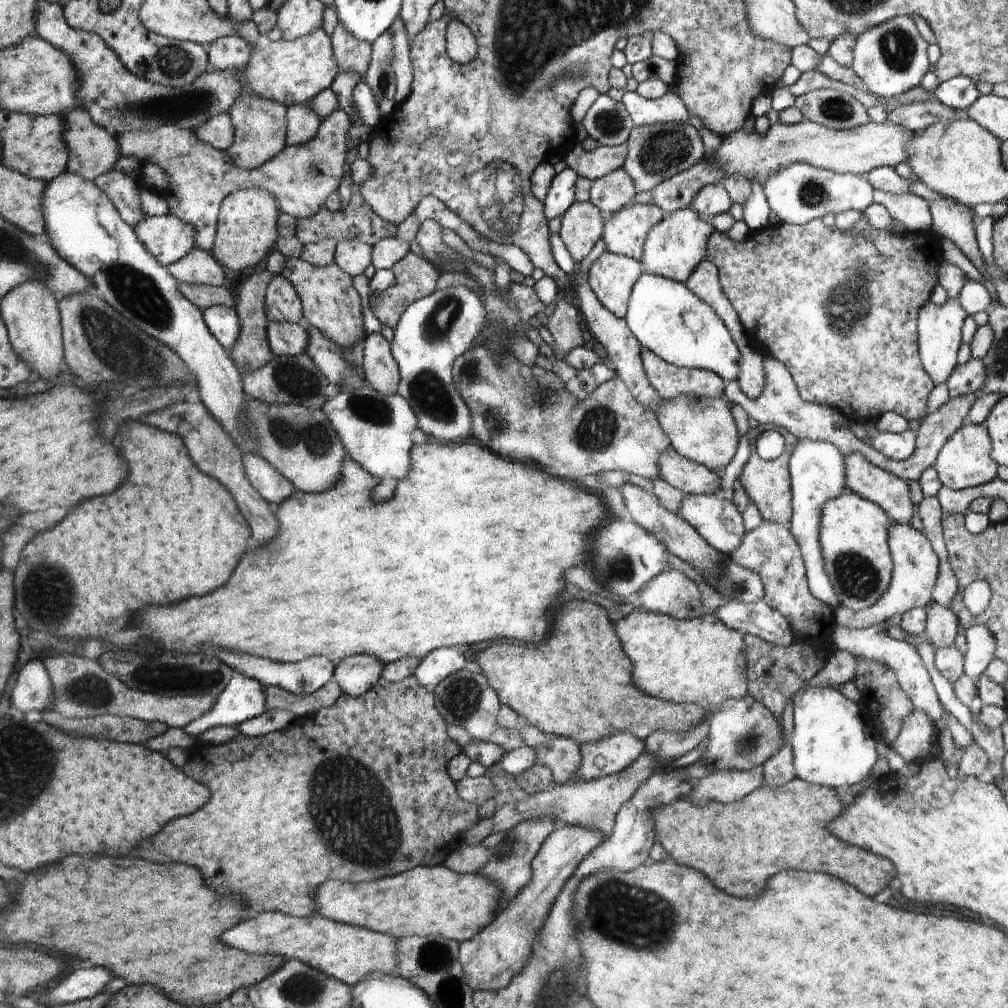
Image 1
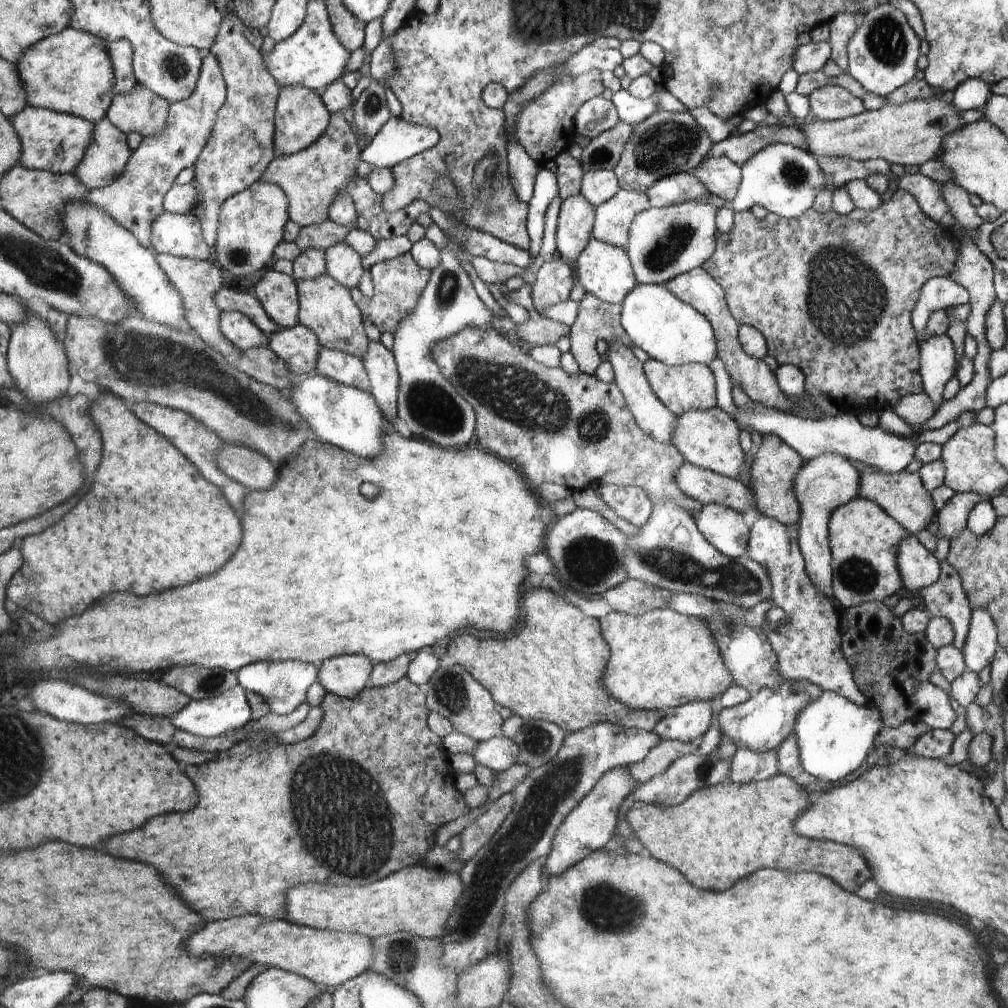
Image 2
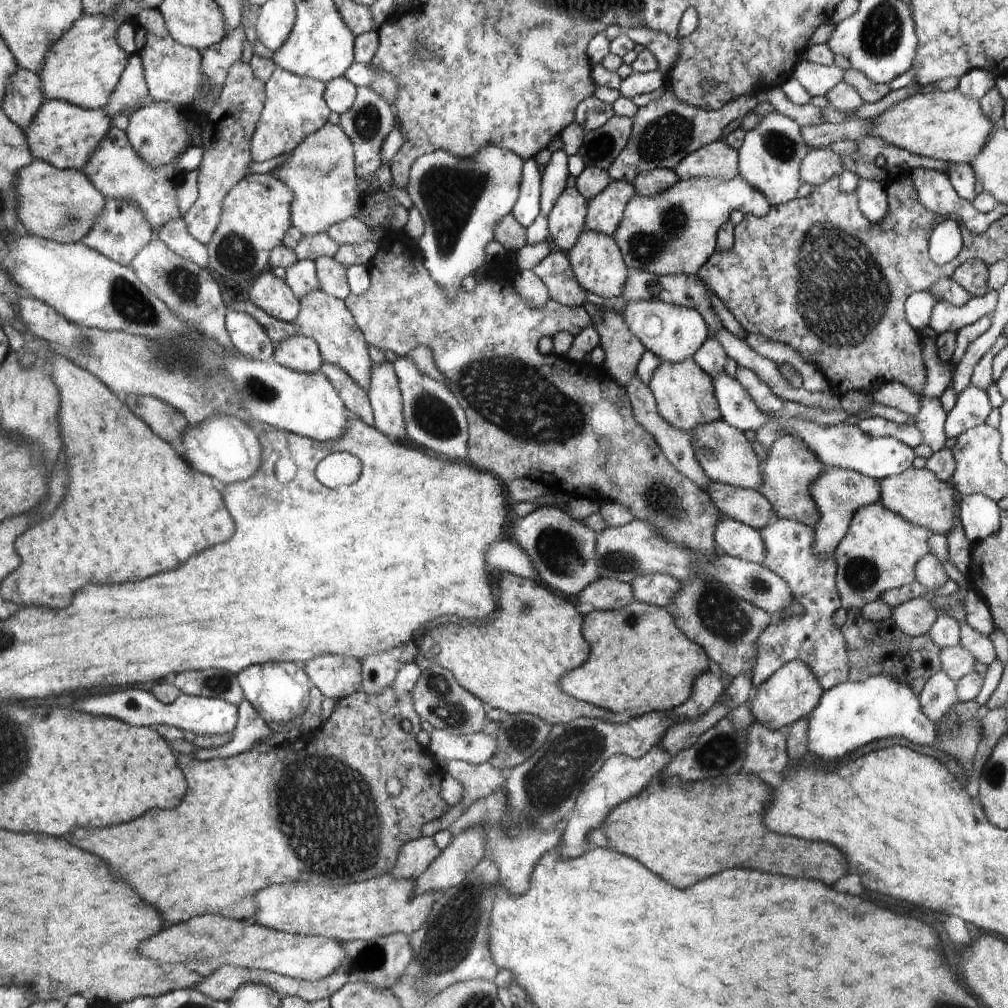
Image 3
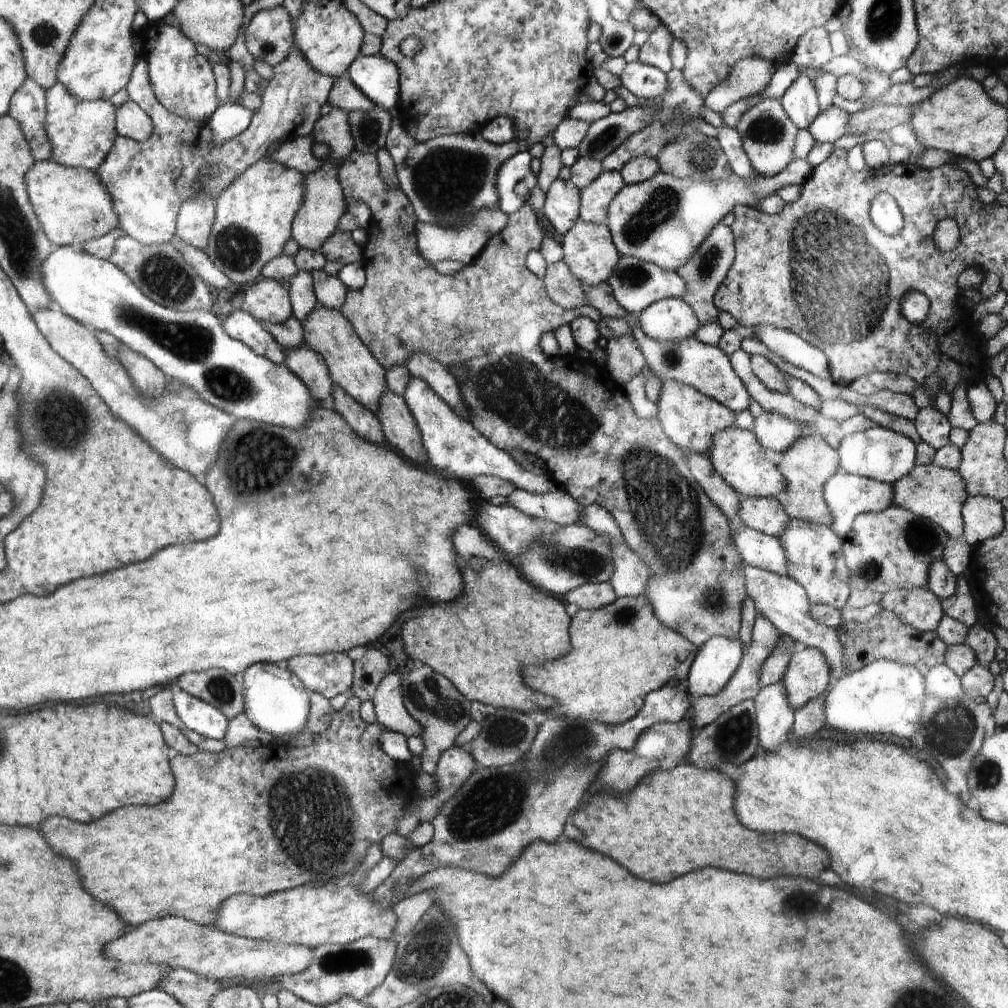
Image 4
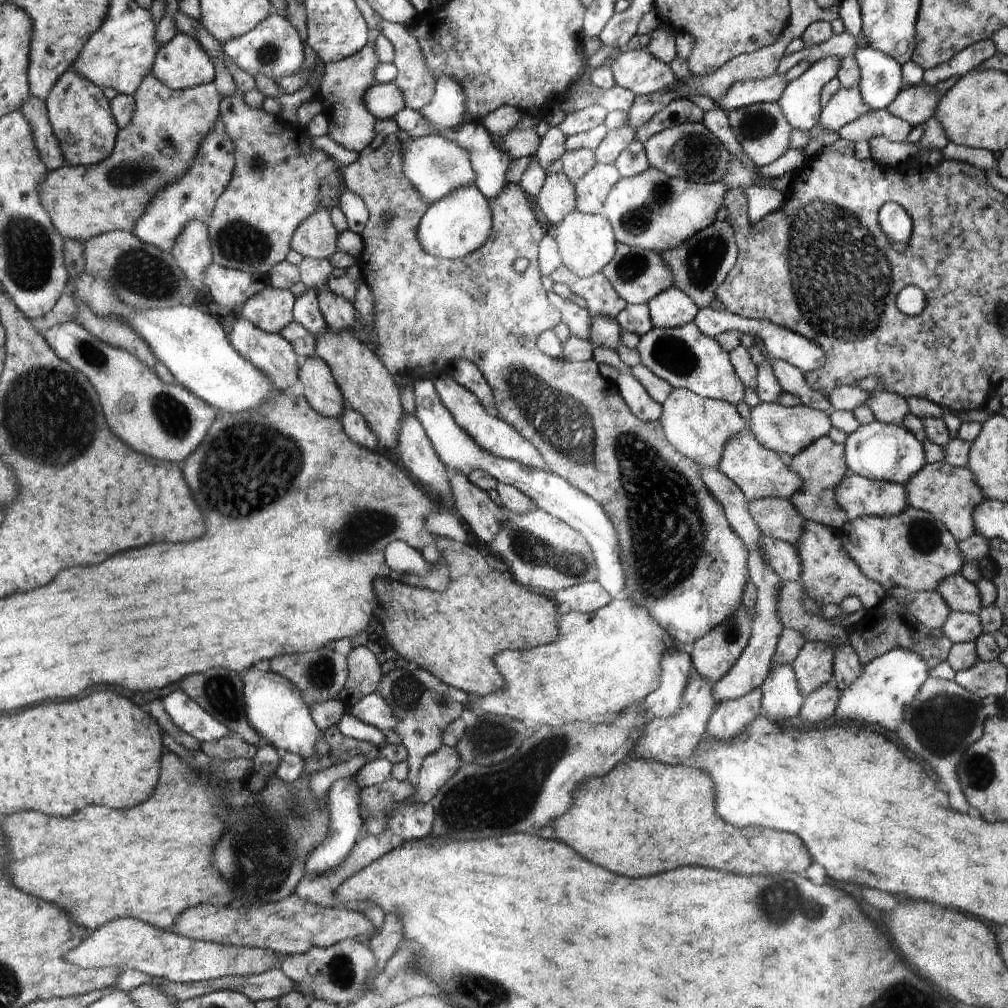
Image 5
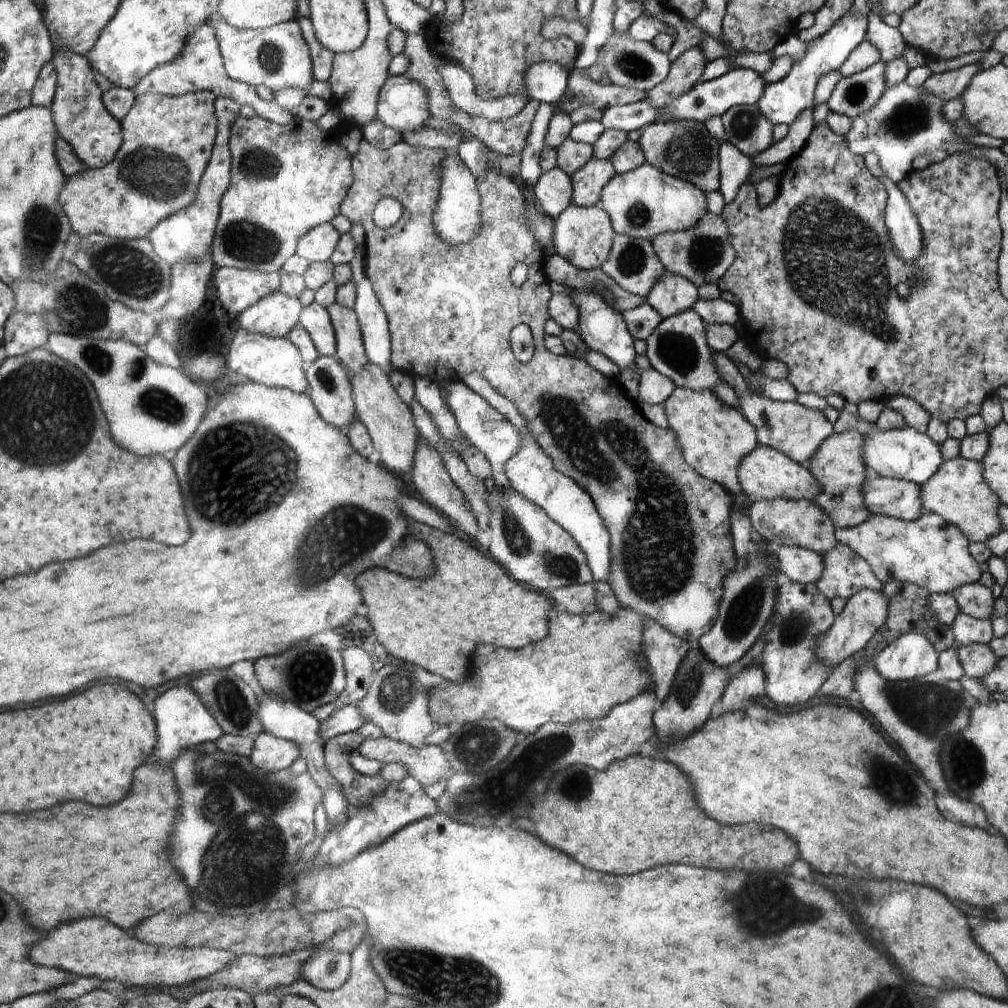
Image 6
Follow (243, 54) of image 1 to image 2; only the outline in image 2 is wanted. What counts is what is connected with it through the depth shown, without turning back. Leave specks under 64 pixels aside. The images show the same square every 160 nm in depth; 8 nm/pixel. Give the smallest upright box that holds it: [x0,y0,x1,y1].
[193,11,279,248]

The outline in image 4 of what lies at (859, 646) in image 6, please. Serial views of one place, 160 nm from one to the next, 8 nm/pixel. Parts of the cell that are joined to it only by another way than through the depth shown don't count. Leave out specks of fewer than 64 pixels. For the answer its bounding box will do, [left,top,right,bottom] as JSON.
[781,647,830,712]

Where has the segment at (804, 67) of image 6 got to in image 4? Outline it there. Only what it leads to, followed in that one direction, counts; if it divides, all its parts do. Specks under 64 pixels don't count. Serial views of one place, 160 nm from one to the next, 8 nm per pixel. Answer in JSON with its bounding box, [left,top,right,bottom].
[778,73,821,129]

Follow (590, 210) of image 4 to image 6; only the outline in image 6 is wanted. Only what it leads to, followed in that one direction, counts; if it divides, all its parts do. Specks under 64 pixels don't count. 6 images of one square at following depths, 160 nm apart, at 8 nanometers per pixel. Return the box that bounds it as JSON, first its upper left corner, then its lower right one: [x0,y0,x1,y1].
[570,158,616,207]

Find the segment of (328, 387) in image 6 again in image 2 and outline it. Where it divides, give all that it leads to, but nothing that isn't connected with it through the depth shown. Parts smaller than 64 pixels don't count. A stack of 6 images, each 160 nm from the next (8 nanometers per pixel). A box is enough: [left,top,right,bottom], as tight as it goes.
[269,324,322,376]

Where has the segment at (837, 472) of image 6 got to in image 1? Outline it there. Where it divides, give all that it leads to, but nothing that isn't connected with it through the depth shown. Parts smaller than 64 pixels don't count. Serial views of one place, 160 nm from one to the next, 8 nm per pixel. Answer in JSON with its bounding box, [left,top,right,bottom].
[739,425,799,526]

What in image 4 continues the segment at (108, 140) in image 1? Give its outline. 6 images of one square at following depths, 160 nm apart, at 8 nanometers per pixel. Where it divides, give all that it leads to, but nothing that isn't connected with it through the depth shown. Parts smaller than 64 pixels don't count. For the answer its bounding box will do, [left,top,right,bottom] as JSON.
[96,47,336,245]

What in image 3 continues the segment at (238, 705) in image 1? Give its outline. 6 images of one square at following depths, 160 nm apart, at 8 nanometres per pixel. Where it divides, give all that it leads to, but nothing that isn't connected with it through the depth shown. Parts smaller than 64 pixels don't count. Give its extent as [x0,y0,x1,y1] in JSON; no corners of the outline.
[74,688,239,735]

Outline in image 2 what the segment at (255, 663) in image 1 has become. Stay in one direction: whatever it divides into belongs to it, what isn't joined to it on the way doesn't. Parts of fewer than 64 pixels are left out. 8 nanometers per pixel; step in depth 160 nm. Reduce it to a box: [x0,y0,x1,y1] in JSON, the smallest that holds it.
[236,661,319,715]

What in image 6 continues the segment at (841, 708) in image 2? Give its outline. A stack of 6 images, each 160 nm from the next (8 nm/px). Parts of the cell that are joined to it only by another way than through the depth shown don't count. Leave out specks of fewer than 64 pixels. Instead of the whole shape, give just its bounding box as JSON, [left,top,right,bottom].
[872,631,939,681]

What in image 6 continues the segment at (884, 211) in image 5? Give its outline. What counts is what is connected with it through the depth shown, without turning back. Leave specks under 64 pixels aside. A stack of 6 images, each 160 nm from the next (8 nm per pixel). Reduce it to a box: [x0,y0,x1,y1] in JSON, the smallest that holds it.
[863,152,922,264]

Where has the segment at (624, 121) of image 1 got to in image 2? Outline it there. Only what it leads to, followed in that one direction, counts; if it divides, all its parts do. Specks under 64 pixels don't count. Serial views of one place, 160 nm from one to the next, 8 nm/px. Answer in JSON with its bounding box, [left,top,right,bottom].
[574,95,619,139]

